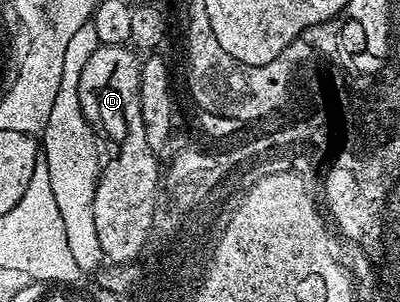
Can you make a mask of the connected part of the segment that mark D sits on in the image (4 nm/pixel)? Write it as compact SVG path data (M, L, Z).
M101 45L85 61L79 82L81 113L85 113L105 148L105 162L93 197L93 225L97 225L97 241L104 256L115 259L127 259L139 250L151 215L152 192L160 168L149 141L145 141L145 125L141 121L140 66L140 56L130 46Z

